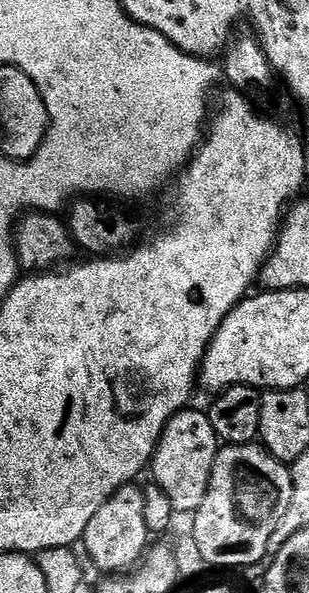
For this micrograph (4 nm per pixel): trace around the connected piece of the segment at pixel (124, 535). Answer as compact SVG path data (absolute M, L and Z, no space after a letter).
M134 483L122 485L88 522L84 538L86 553L94 560L96 568L103 569L103 574L125 573L135 568L148 552L152 534L144 519L144 495L136 486Z

